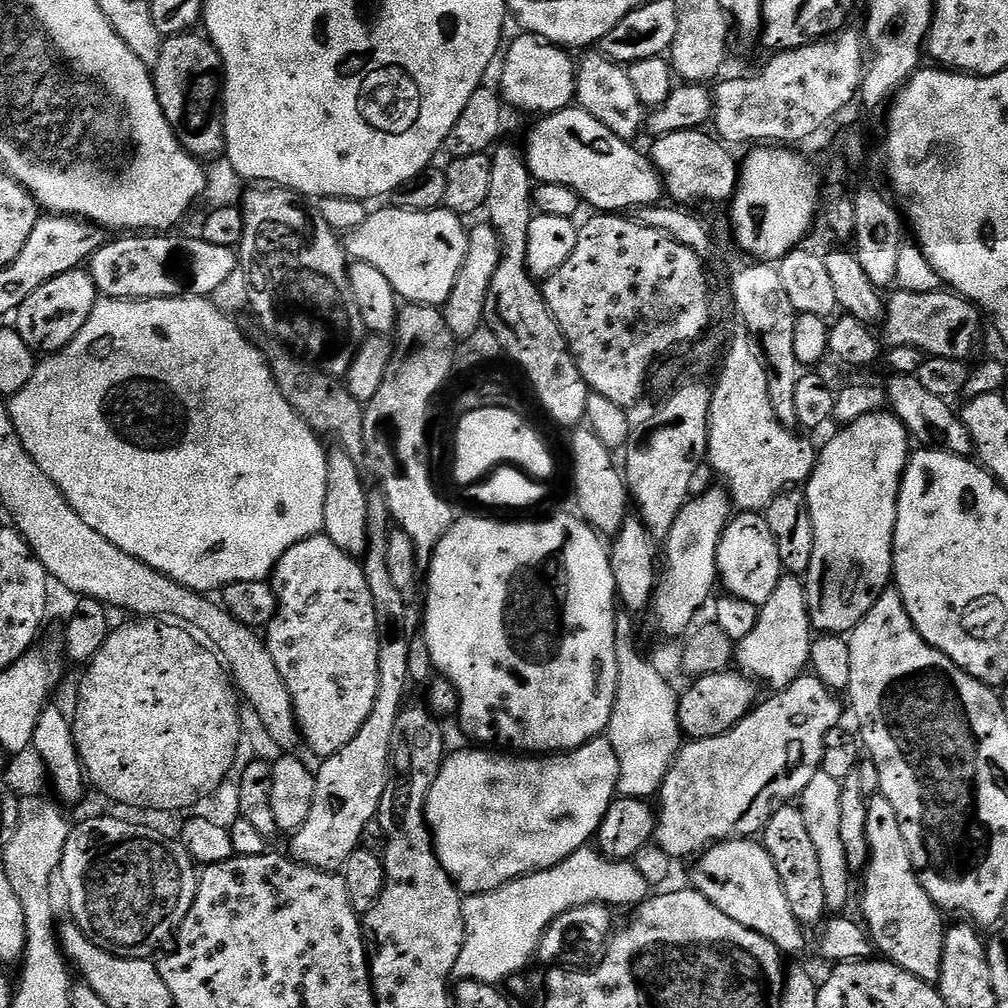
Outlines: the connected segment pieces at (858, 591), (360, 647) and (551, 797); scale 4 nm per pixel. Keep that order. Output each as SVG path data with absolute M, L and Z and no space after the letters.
M879 410L845 423L841 432L819 449L816 467L806 481L810 518L814 526L814 558L810 562L804 593L813 629L820 634L848 634L862 622L874 602L893 583L892 543L898 518L900 477L908 464L910 437L904 423Z
M317 534L290 546L282 558L278 558L276 569L272 571L270 583L276 595L276 613L266 629L266 643L270 650L270 658L274 658L274 666L278 666L278 674L282 674L282 682L286 682L286 690L290 690L290 698L296 715L296 727L300 729L303 743L308 744L316 758L333 756L342 746L354 739L354 734L362 730L366 718L370 718L370 710L374 710L374 698L378 698L378 622L374 614L374 598L370 594L370 586L366 586L364 565L359 559L344 550L338 550L334 542L323 534Z
M606 738L591 740L581 748L575 748L572 752L559 754L497 754L492 750L476 751L480 752L471 752L470 749L464 748L461 752L449 751L445 755L444 765L438 770L438 774L434 778L434 786L430 786L430 794L424 804L428 827L432 829L432 843L436 845L436 857L442 862L442 866L452 879L453 884L464 894L492 892L520 876L528 876L531 872L544 872L547 868L552 868L558 862L562 862L570 854L585 847L595 837L606 810L618 796L620 763L614 754L614 746Z

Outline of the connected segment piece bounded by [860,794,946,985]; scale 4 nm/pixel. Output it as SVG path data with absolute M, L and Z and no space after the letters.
M879 794L868 801L866 834L868 835L868 867L862 873L864 893L860 896L860 908L864 911L862 920L866 925L866 931L883 959L891 960L893 964L902 966L902 970L922 978L927 984L935 985L939 981L942 970L942 950L946 931L943 918L945 917L930 898L930 894L922 890L920 878L912 865L910 850L906 850L906 838L902 838L902 826L898 826L898 814L894 806L890 806L888 799Z

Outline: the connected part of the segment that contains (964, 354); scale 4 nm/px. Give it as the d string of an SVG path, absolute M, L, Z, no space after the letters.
M951 290L935 292L893 291L887 297L882 329L891 346L914 346L932 358L941 360L969 359L980 340L981 313L975 304Z

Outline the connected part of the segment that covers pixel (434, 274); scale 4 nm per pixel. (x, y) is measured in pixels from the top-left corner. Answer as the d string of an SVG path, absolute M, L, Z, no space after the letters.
M385 206L369 211L366 222L343 237L345 253L352 260L370 262L394 286L397 297L410 304L431 304L443 306L454 290L454 282L462 270L462 262L468 249L469 229L464 228L465 221L447 208L441 206L429 212L411 212Z

